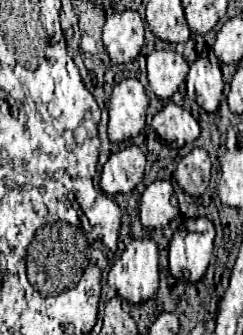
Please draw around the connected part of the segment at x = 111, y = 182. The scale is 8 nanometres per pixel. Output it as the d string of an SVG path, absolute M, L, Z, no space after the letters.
M130 145L124 151L114 153L102 169L102 191L108 195L134 191L134 187L144 179L144 167L146 157L136 145Z

